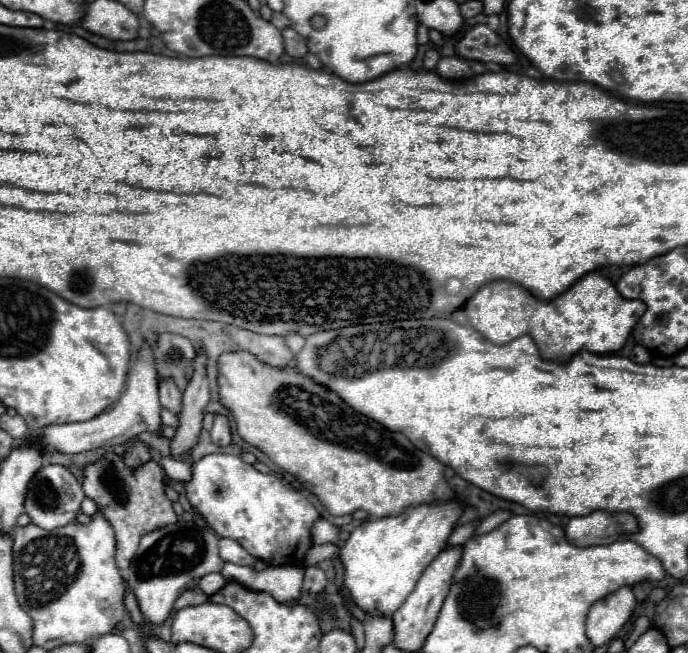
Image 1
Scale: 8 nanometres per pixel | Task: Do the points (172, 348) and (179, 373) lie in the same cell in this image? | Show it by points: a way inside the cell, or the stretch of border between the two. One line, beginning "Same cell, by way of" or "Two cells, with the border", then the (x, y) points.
Same cell, by way of (176, 361)

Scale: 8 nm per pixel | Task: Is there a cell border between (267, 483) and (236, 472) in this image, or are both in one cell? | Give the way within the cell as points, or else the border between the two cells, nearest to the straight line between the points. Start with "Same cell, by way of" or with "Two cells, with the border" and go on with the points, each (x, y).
Same cell, by way of (248, 481)

